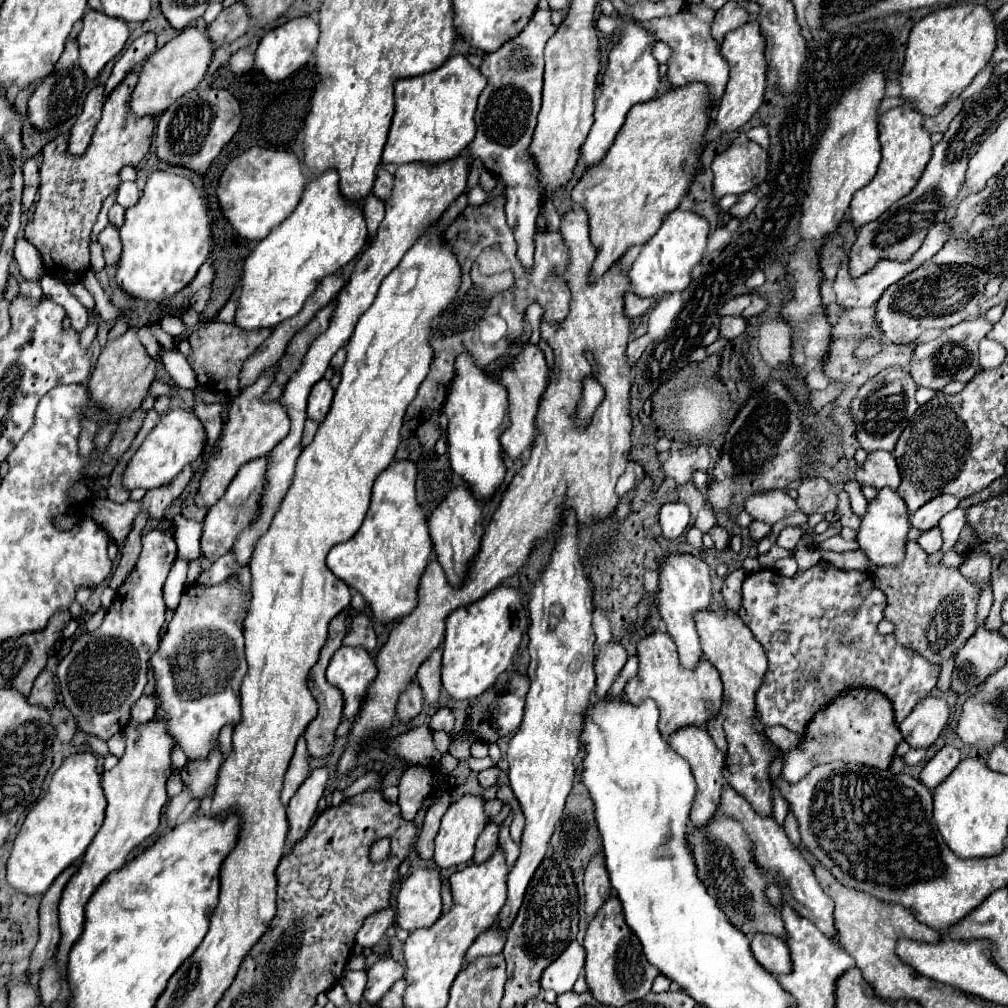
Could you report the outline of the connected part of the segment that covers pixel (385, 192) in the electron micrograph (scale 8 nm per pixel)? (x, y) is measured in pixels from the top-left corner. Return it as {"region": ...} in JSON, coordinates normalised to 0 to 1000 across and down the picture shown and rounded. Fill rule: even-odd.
{"region":[[[375,169],[375,175],[373,175],[373,181],[371,181],[371,194],[383,198],[389,190],[389,185],[391,185],[391,175],[385,171],[385,169]]]}

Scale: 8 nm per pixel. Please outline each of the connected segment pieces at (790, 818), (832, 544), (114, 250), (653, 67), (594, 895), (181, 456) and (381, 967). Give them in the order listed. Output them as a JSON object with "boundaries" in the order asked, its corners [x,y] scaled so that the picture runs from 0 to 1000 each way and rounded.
{"boundaries":[[[[782,806],[780,810],[780,815],[778,815],[778,821],[780,821],[780,827],[782,831],[788,835],[788,837],[794,837],[794,827],[792,827],[792,817],[790,817],[790,812],[786,806]]],[[[825,532],[821,536],[817,536],[813,540],[815,546],[823,546],[823,548],[829,548],[829,550],[837,550],[837,548],[845,548],[845,546],[851,546],[851,540],[849,536],[837,536],[835,532]]],[[[107,222],[107,224],[97,232],[97,240],[101,242],[105,262],[107,262],[107,264],[113,264],[113,262],[119,258],[119,250],[121,250],[117,226],[115,226],[113,222]]],[[[595,14],[591,18],[591,28],[601,34],[609,34],[611,30],[615,30],[615,42],[611,44],[611,50],[605,52],[601,73],[599,73],[597,85],[595,85],[595,95],[591,97],[589,123],[577,145],[577,157],[579,157],[581,165],[593,163],[601,155],[615,125],[621,119],[623,109],[629,103],[647,99],[653,93],[653,85],[655,85],[653,60],[647,56],[647,50],[645,50],[647,44],[651,42],[651,36],[647,36],[643,30],[635,28],[629,20],[623,20],[623,18],[617,20],[617,16],[613,16],[613,14],[605,14],[605,16]]],[[[597,845],[587,851],[579,867],[579,883],[581,883],[581,907],[589,911],[595,899],[607,891],[607,877],[603,871],[603,863],[599,859]]],[[[169,405],[165,411],[161,411],[157,421],[149,427],[139,444],[129,454],[123,466],[121,482],[129,488],[133,484],[151,486],[167,480],[185,460],[190,460],[200,450],[202,438],[204,438],[204,427],[196,417],[196,413],[183,405]]],[[[379,948],[377,952],[373,952],[367,958],[367,962],[363,966],[365,966],[365,976],[363,976],[363,982],[361,982],[361,990],[369,998],[373,998],[377,988],[381,984],[385,984],[385,980],[393,972],[401,970],[401,960],[395,954],[391,954],[387,948]]]]}

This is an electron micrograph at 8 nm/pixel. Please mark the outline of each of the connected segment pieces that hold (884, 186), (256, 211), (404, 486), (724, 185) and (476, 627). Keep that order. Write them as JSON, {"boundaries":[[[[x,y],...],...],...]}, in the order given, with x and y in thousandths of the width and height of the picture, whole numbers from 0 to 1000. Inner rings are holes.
{"boundaries":[[[[889,105],[873,115],[873,143],[875,143],[875,161],[865,177],[863,183],[859,183],[849,194],[845,196],[843,202],[843,222],[851,228],[853,224],[869,218],[873,212],[877,212],[889,198],[897,196],[899,192],[905,190],[905,187],[911,183],[923,155],[925,155],[925,141],[923,133],[915,127],[917,115],[909,113],[903,105]]],[[[254,145],[224,165],[216,183],[216,200],[226,220],[240,236],[260,238],[270,224],[292,210],[302,190],[302,183],[304,173],[294,153]]],[[[401,456],[385,462],[371,478],[369,500],[357,526],[345,538],[333,540],[323,554],[327,567],[361,591],[373,617],[391,617],[411,605],[415,577],[429,548],[425,520],[417,512],[411,480],[411,458]]],[[[736,139],[714,151],[706,161],[708,194],[714,198],[720,192],[738,192],[746,185],[760,179],[762,151],[750,141]]],[[[494,581],[474,597],[454,603],[442,615],[442,631],[438,637],[438,681],[448,694],[468,694],[482,687],[498,667],[508,661],[510,647],[524,619],[524,609],[516,587],[504,581]]]]}

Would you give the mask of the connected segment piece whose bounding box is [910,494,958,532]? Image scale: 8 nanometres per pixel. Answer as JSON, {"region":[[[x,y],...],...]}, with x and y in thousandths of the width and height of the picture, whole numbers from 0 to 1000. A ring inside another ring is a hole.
{"region":[[[935,490],[935,492],[929,492],[925,494],[921,500],[917,500],[915,504],[911,504],[907,510],[903,510],[903,522],[917,528],[917,526],[923,526],[927,522],[931,522],[931,516],[946,506],[950,502],[950,496],[946,492],[940,492],[940,490]]]}

